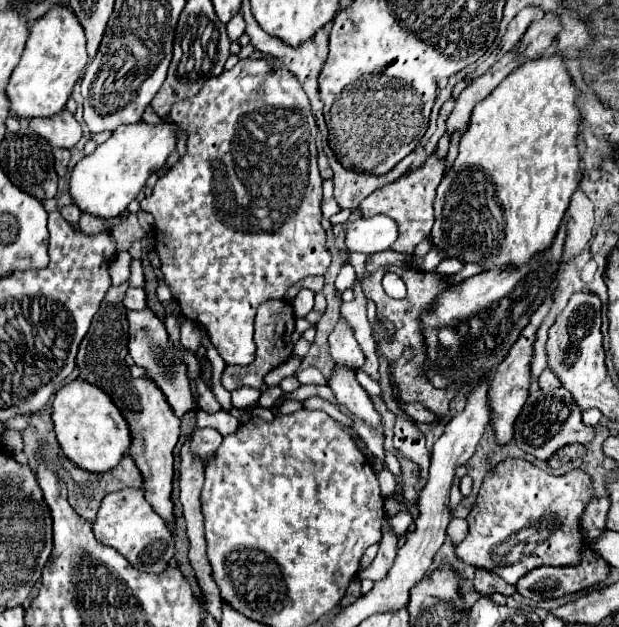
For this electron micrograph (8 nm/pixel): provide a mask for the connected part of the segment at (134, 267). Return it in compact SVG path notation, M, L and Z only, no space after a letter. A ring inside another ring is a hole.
M132 259L130 263L130 281L132 287L142 287L144 285L144 273L142 273L142 263L138 259Z

